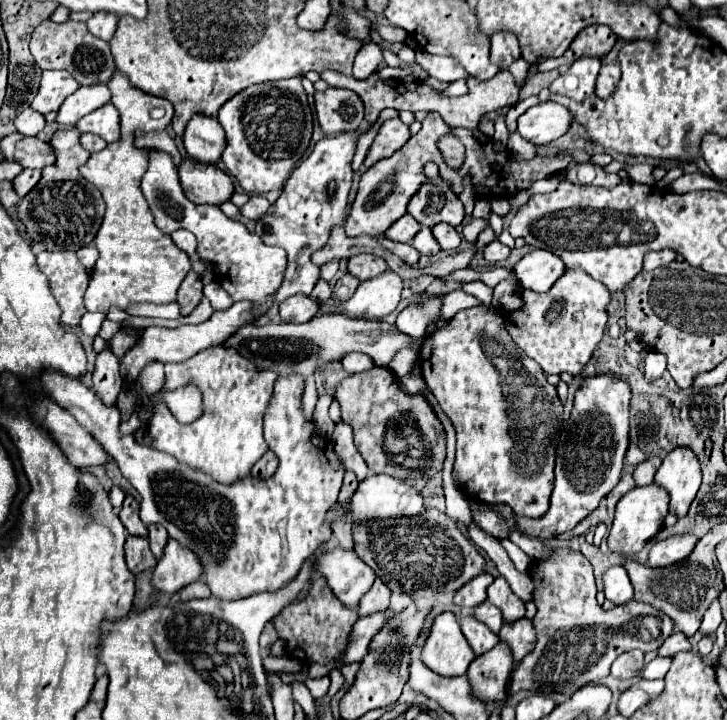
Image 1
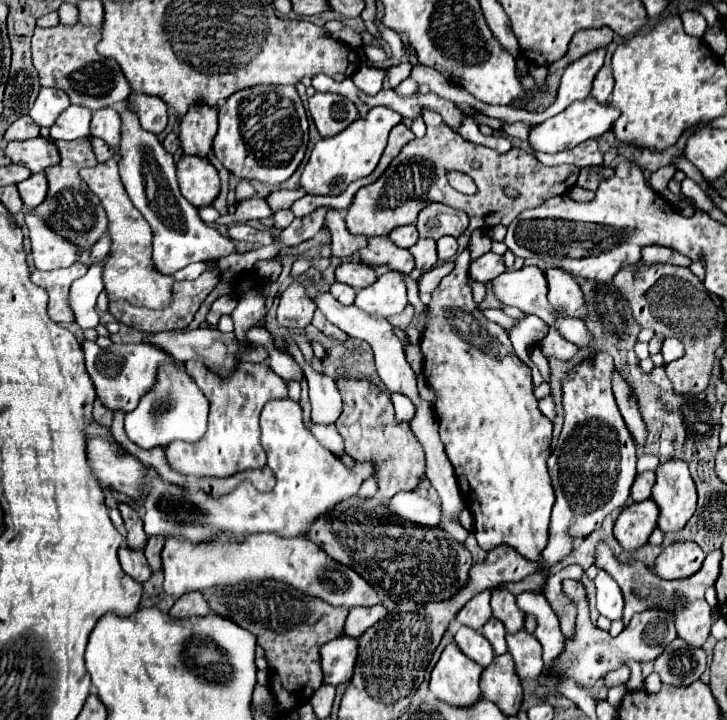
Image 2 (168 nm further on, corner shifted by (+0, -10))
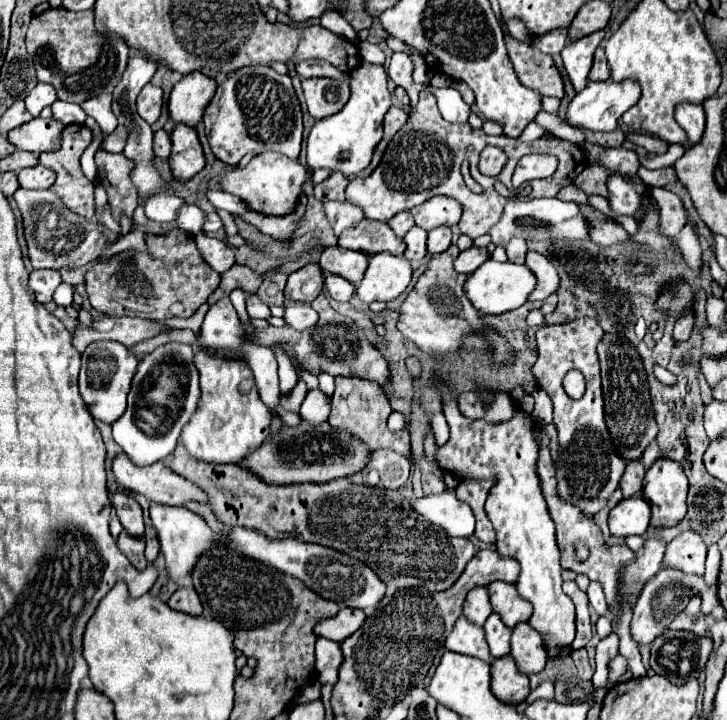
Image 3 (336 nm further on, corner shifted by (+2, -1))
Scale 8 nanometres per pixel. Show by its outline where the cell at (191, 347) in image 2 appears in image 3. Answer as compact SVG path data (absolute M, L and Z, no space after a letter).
M103 315L93 321L91 327L77 325L77 331L73 335L73 345L79 353L85 351L85 347L99 339L111 339L119 341L127 347L133 347L145 339L153 339L161 333L169 333L173 329L165 327L161 321L153 319L141 319L141 317L109 317Z

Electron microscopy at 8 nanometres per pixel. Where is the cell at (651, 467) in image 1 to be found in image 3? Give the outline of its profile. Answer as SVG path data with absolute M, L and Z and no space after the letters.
M629 461L625 467L625 473L621 477L621 491L623 497L633 497L639 495L643 489L643 475L645 475L645 467L641 465L641 461Z

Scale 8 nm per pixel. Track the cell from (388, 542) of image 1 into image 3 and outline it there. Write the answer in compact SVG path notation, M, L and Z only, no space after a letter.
M181 443L177 445L169 467L209 495L209 505L225 527L243 525L265 533L269 539L289 535L349 553L357 561L367 563L389 587L445 591L457 581L475 555L475 547L467 537L451 537L439 525L421 521L399 491L381 489L381 485L353 485L345 479L329 483L269 485L255 473L249 473L249 469L241 469L241 465L197 461Z

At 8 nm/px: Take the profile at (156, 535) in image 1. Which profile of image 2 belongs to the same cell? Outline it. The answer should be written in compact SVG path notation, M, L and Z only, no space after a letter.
M151 536L148 538L145 546L145 558L153 572L162 570L161 552L163 550L164 543L165 537L163 536Z

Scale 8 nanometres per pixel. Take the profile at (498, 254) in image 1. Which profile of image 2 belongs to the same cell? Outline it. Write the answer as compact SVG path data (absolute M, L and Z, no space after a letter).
M493 252L483 254L481 258L473 260L469 266L469 278L477 280L477 282L491 282L493 278L497 278L503 272L505 272L503 256L497 256Z

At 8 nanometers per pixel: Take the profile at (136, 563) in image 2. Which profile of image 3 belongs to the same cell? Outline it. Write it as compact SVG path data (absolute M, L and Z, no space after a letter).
M121 531L121 535L117 537L117 545L119 549L125 553L125 557L129 559L129 563L135 567L135 569L145 569L149 563L143 555L143 549L145 549L145 541L141 537L131 537L129 533Z

